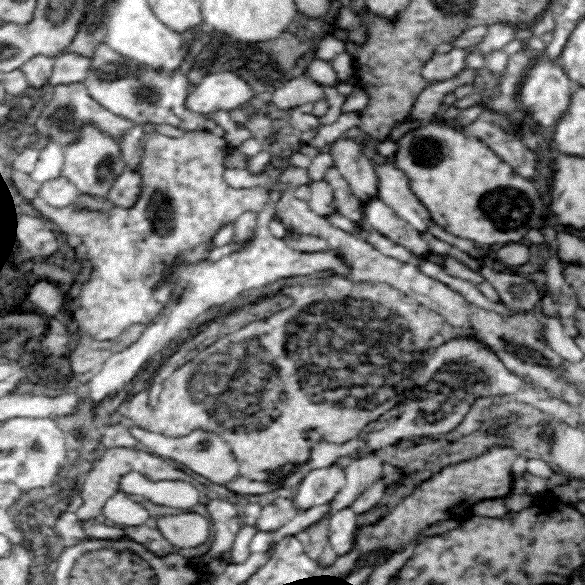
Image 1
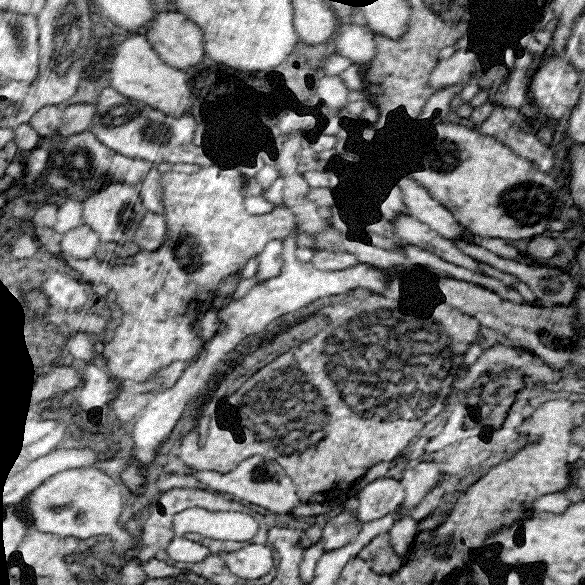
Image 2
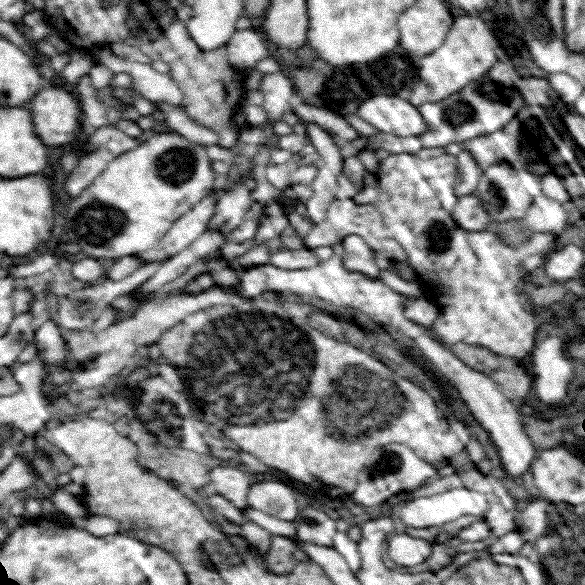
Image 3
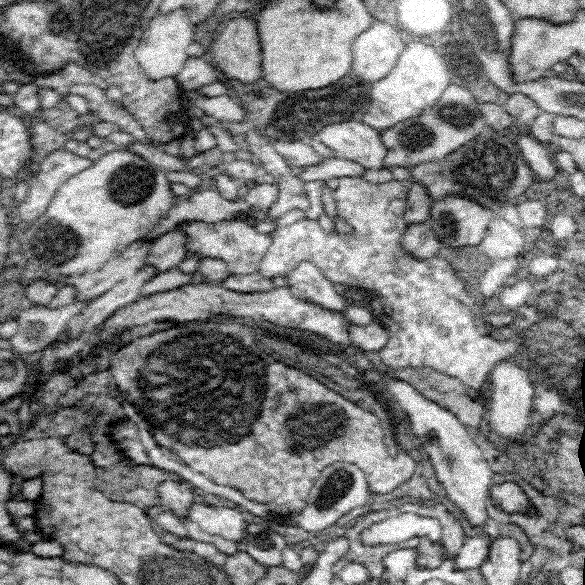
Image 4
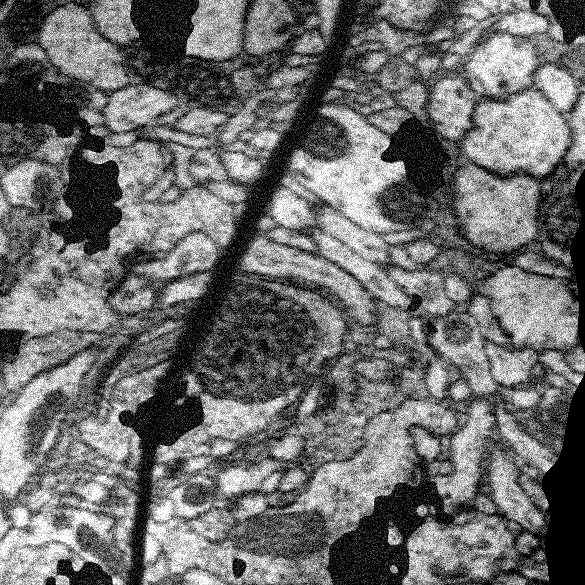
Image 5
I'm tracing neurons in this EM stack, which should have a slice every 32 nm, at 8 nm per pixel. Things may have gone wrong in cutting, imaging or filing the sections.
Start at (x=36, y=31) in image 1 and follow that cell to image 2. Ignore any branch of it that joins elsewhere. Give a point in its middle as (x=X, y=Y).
(x=64, y=27)

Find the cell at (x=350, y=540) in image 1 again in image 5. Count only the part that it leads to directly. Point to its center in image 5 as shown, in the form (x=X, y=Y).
(x=250, y=505)

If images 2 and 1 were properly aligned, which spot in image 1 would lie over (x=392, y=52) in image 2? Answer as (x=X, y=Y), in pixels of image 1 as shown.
(x=388, y=43)

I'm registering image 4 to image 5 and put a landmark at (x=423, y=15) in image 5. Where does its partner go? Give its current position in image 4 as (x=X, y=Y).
(x=34, y=58)

